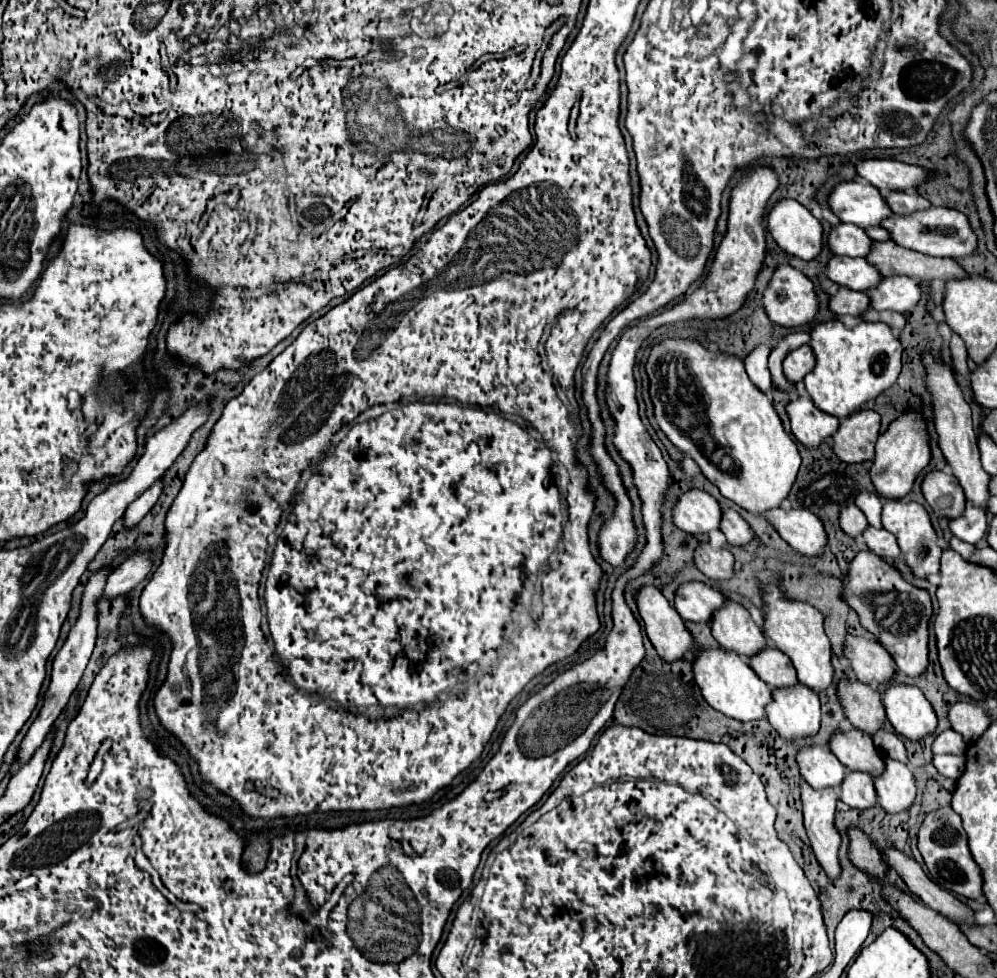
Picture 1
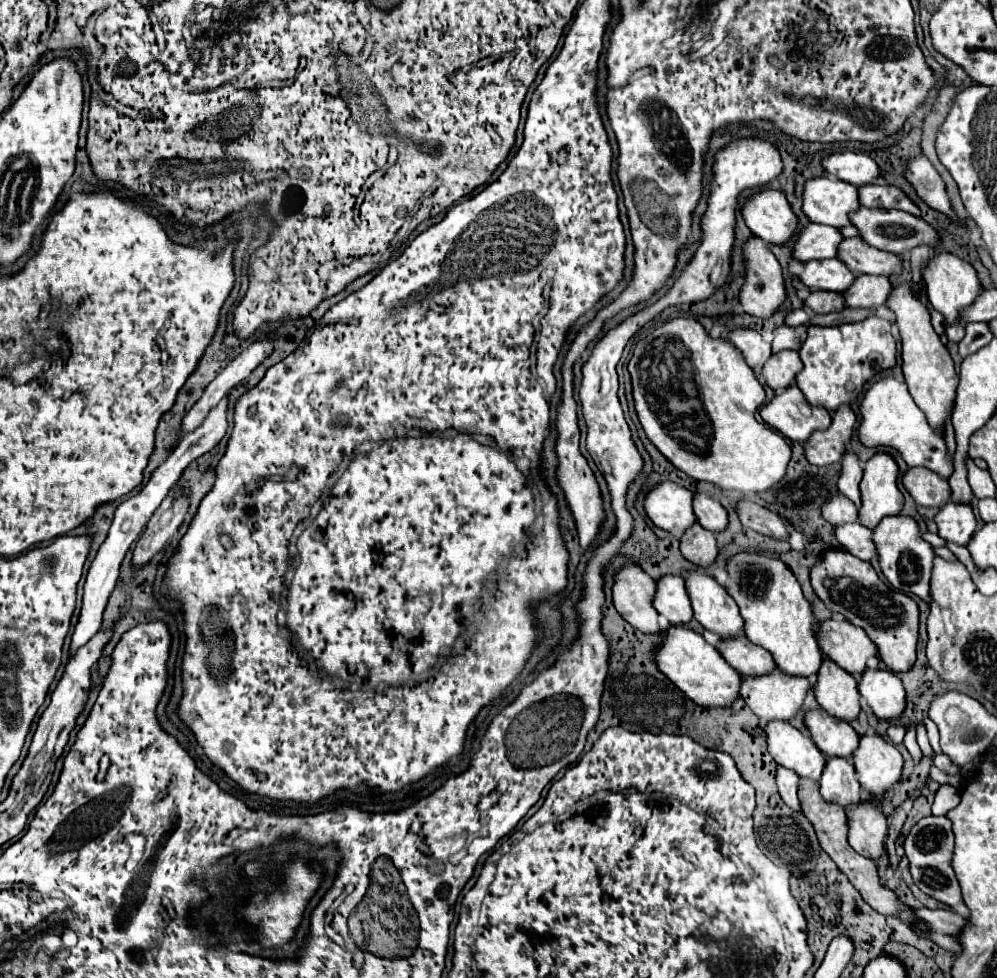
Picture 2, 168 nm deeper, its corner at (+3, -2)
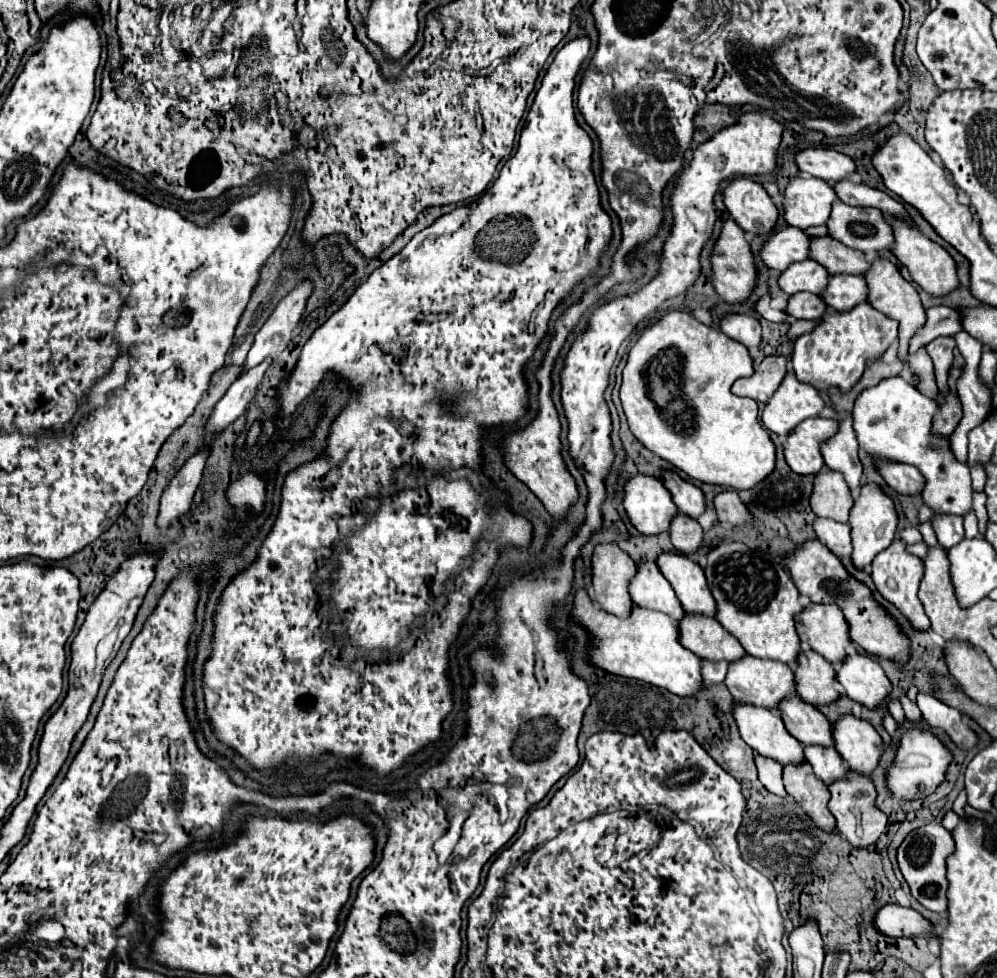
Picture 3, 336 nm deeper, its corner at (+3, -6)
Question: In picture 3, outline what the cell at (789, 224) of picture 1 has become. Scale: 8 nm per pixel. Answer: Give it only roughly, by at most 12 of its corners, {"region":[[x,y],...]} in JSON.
{"region":[[738,177],[722,191],[748,233],[774,229],[778,209],[764,187]]}

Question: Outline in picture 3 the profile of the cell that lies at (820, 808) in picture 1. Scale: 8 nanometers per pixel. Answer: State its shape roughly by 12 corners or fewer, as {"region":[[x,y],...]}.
{"region":[[754,753],[758,777],[770,793],[786,797],[782,765]]}

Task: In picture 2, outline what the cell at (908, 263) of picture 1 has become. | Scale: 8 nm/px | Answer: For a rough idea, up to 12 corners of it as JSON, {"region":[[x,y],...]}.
{"region":[[864,239],[838,247],[854,275],[900,275],[900,255],[870,247]]}

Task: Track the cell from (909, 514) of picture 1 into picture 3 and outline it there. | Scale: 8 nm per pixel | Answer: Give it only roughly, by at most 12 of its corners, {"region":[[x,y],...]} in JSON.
{"region":[[900,539],[876,555],[876,591],[904,613],[912,629],[928,631],[918,599],[922,559]]}

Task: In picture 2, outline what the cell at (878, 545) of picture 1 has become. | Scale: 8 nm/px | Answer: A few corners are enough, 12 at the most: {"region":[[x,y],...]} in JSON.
{"region":[[860,523],[836,527],[838,543],[858,559],[878,557],[872,529]]}

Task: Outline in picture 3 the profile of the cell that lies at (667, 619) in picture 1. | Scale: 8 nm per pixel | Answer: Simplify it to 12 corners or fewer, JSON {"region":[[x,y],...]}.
{"region":[[616,543],[596,545],[592,587],[620,619],[632,609],[636,563]]}

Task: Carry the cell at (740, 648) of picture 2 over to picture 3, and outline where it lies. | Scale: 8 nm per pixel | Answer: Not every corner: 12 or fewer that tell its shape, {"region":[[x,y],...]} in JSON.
{"region":[[686,615],[678,641],[710,661],[736,661],[740,643],[716,619]]}

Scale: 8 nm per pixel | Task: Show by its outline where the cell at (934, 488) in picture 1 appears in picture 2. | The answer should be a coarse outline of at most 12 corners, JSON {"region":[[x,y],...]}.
{"region":[[924,467],[902,475],[916,505],[940,509],[952,497],[948,481]]}

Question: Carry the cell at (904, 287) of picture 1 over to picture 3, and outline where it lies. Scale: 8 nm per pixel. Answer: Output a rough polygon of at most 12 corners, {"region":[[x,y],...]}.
{"region":[[830,275],[822,301],[850,311],[866,301],[862,275]]}

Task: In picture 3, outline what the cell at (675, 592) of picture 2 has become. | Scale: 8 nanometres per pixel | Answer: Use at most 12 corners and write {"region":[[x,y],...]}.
{"region":[[654,561],[638,563],[628,591],[640,607],[674,621],[684,609]]}

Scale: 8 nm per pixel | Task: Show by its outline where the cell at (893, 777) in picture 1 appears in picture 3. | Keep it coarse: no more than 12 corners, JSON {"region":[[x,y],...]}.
{"region":[[854,715],[832,723],[834,747],[870,775],[882,755],[876,729]]}

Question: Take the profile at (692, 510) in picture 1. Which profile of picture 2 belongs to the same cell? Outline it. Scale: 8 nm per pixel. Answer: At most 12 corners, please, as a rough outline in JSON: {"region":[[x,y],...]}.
{"region":[[670,481],[652,487],[648,519],[674,537],[696,523],[694,493]]}

